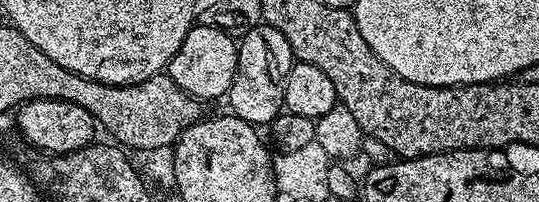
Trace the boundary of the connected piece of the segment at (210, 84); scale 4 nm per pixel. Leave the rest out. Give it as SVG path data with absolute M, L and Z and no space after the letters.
M203 23L194 24L193 28L183 38L183 46L175 50L169 59L167 74L189 96L196 100L208 102L228 97L232 80L236 76L238 41L229 33L212 28Z

